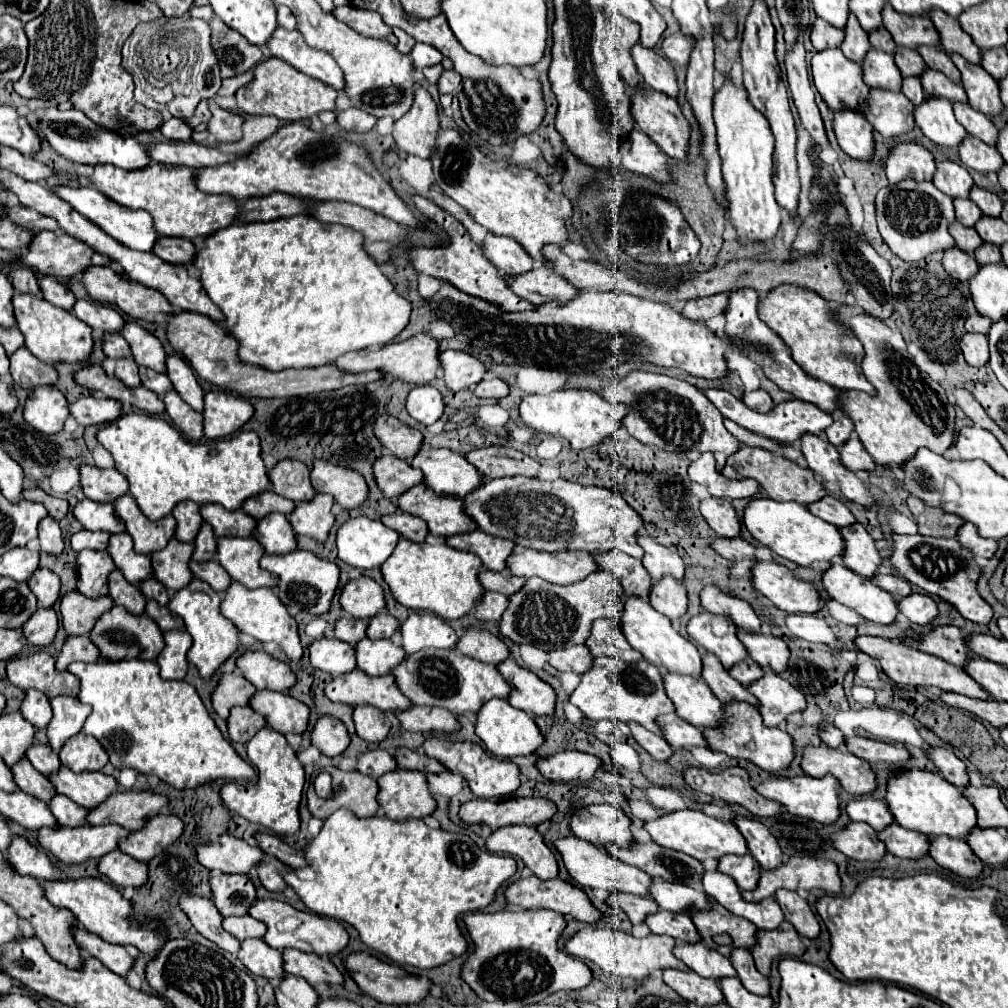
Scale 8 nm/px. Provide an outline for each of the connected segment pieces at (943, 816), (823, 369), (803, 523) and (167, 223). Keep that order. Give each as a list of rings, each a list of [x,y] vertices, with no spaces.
[[[922,769],[892,771],[886,787],[886,803],[898,825],[902,825],[904,829],[920,831],[928,837],[966,837],[972,827],[976,827],[976,811],[972,809],[970,801],[962,797],[958,787],[944,781],[940,773],[928,773]]]
[[[780,285],[760,299],[758,313],[760,319],[790,347],[794,361],[808,375],[836,385],[838,389],[858,389],[868,395],[876,395],[876,389],[866,381],[860,367],[864,359],[862,343],[836,319],[834,309],[818,293],[796,285]]]
[[[752,499],[744,511],[744,525],[756,541],[770,547],[784,559],[794,561],[800,567],[810,567],[814,561],[832,563],[844,555],[844,539],[838,527],[818,519],[800,503],[776,503],[772,499]]]
[[[152,163],[148,169],[138,169],[128,173],[112,165],[96,165],[92,183],[112,197],[112,201],[128,209],[144,209],[156,219],[156,231],[164,237],[208,237],[222,227],[236,223],[238,201],[230,195],[208,195],[196,187],[196,169],[180,165]]]

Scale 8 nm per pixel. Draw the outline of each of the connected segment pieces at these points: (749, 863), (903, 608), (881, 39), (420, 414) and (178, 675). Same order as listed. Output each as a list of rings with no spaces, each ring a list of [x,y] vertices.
[[[724,855],[718,871],[730,875],[740,889],[756,889],[760,877],[760,865],[752,855]]]
[[[912,593],[900,601],[900,613],[916,625],[930,625],[938,617],[938,607],[930,595]]]
[[[882,25],[878,29],[874,29],[874,31],[870,31],[868,35],[870,35],[870,45],[872,47],[876,47],[880,51],[886,51],[886,53],[894,53],[896,43],[892,41],[892,35]]]
[[[416,385],[408,395],[406,409],[416,421],[430,427],[432,423],[436,423],[442,417],[444,401],[442,401],[442,395],[440,395],[440,391],[436,387]]]
[[[166,631],[164,633],[166,647],[158,655],[156,663],[160,665],[160,675],[164,679],[184,679],[188,669],[186,653],[192,647],[192,639],[186,631]]]

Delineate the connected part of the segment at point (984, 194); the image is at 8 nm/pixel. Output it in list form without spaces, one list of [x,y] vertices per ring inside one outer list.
[[[972,187],[970,191],[970,199],[982,209],[984,215],[990,215],[990,217],[1000,217],[1000,211],[1002,211],[1002,199],[986,189],[980,189],[980,187]]]

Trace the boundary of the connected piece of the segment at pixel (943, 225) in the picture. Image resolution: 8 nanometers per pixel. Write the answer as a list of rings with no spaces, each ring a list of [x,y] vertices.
[[[906,177],[896,185],[880,189],[876,195],[876,219],[888,247],[904,261],[920,261],[932,251],[944,251],[956,245],[948,233],[948,225],[956,219],[952,199],[936,189],[932,181]]]

